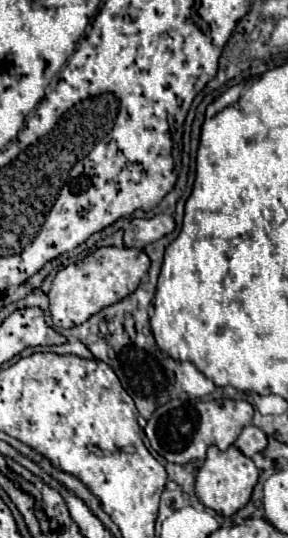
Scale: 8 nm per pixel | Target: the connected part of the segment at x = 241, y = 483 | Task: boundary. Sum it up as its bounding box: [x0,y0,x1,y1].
[196,445,258,517]

